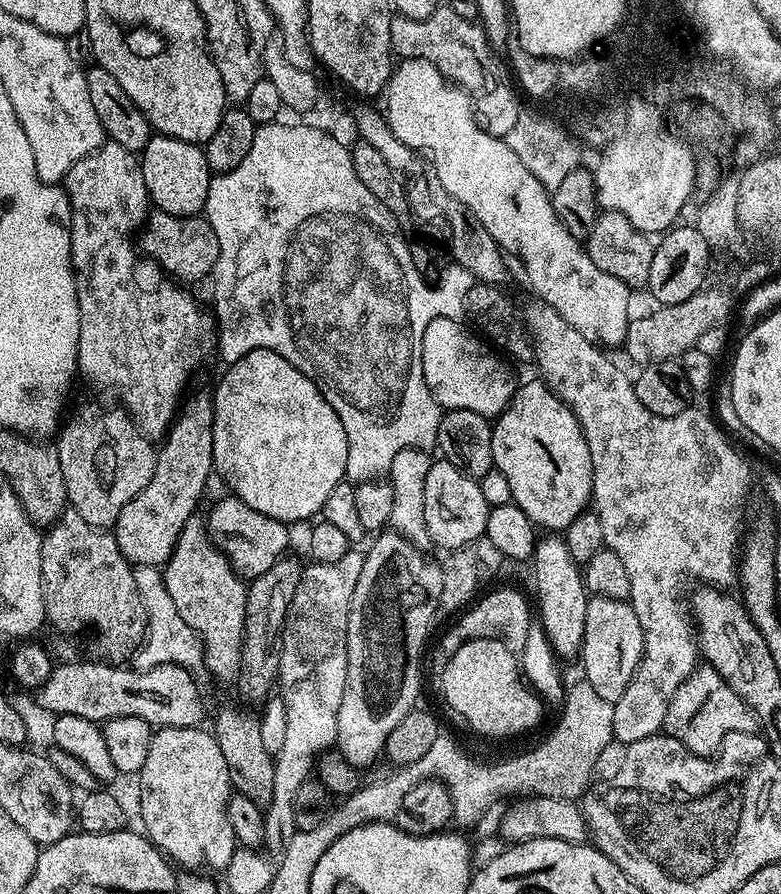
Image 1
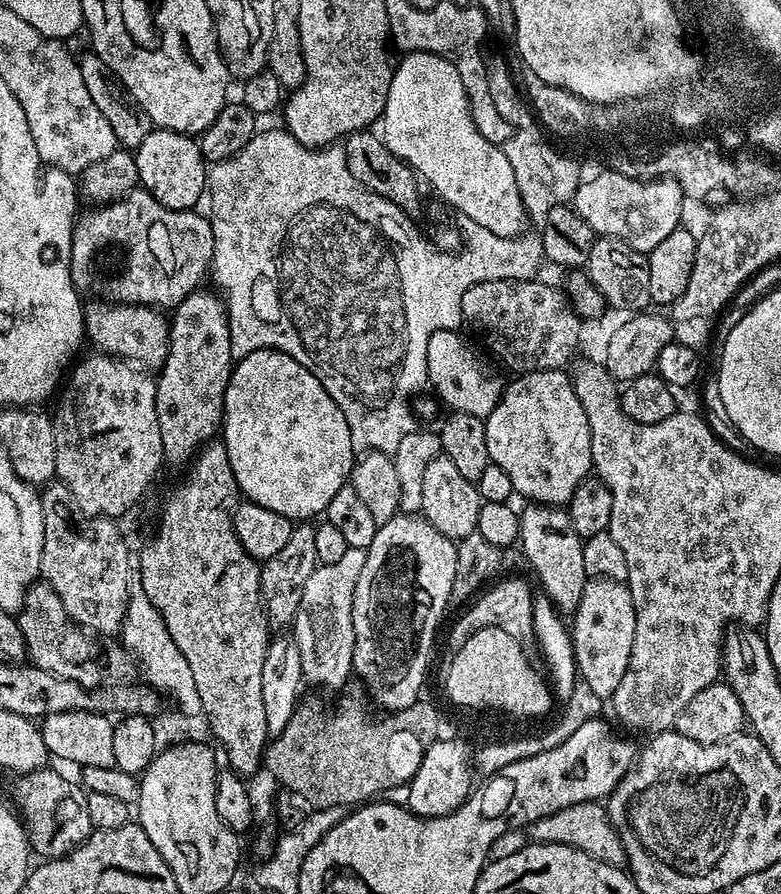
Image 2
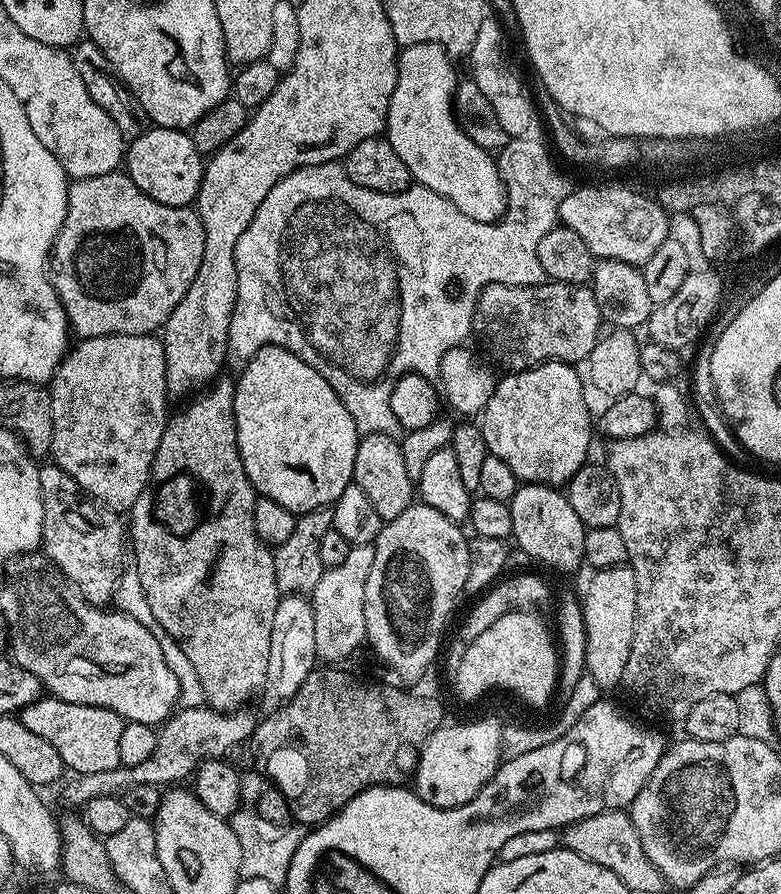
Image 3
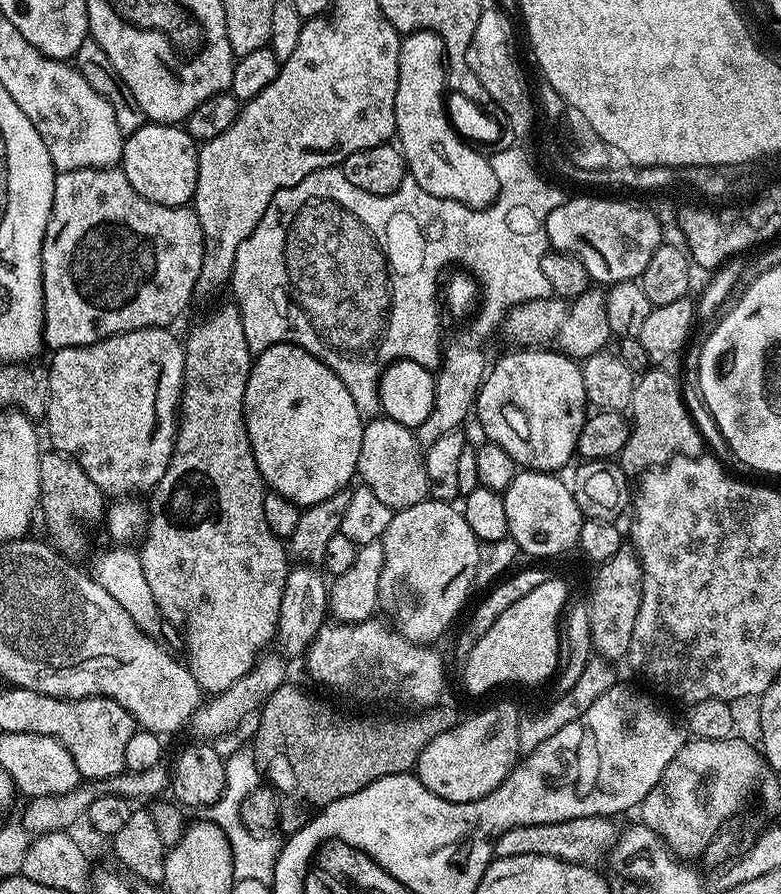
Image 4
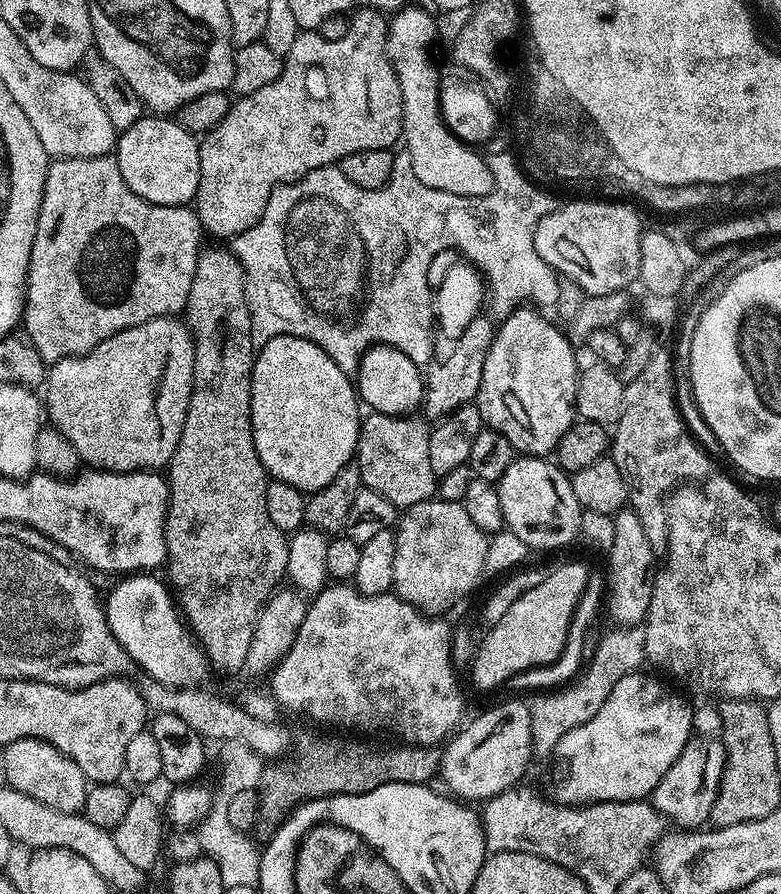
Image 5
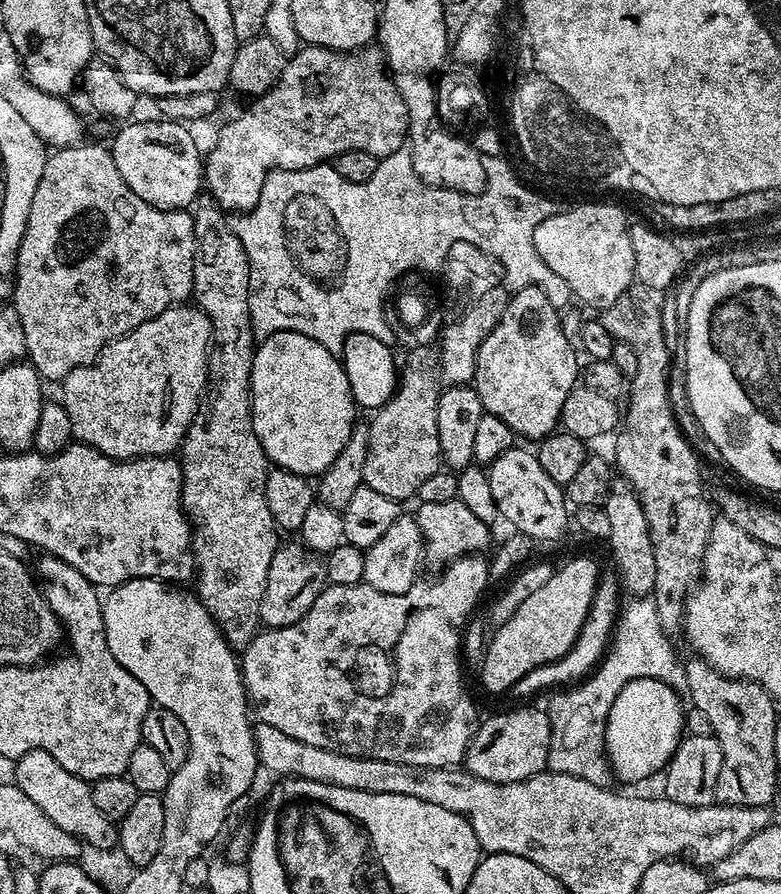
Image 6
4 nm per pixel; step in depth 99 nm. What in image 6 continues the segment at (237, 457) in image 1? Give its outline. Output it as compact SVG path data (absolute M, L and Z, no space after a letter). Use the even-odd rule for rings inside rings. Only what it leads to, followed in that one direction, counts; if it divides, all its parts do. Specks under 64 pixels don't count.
M275 332L259 341L252 357L252 425L269 461L277 468L309 478L319 477L338 458L358 423L358 407L337 353L297 332Z

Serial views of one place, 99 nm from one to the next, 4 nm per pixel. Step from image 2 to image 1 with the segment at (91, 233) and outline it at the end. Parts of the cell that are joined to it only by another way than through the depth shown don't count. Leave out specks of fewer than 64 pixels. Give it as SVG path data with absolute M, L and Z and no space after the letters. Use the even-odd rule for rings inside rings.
M159 210L149 211L142 229L142 240L143 236L143 255L156 261L169 277L180 282L211 277L220 253L218 234L214 234L214 226L210 226L203 215L175 216Z

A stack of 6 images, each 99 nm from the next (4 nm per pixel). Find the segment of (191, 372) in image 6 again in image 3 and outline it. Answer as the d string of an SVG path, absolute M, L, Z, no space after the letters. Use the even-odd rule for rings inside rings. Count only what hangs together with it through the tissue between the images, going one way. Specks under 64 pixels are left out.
M149 334L147 336L89 336L79 341L80 345L73 347L60 361L56 368L56 373L52 375L50 381L50 391L52 394L52 421L54 422L54 438L52 439L52 451L50 453L51 463L66 470L74 482L84 491L84 495L103 504L105 508L113 510L130 510L134 502L142 494L142 490L148 484L148 479L152 476L152 463L156 461L158 454L158 442L162 442L164 427L170 419L170 393L166 382L166 354L164 353L164 341L159 335Z

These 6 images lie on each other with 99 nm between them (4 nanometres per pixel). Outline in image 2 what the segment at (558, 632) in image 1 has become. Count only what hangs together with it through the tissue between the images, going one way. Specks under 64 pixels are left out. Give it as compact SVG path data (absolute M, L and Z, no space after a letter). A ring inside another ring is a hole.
M529 503L527 507L520 512L519 547L524 547L524 556L532 563L540 579L539 587L550 597L557 611L561 614L575 613L584 585L589 579L582 566L584 541L574 530L563 507L534 503Z

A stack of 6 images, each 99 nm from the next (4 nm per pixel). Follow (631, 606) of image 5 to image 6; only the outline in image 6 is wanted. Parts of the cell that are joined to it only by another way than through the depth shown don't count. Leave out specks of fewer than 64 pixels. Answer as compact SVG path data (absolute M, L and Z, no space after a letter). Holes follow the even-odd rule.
M620 482L608 493L602 506L606 510L606 518L610 518L606 544L612 547L612 556L616 559L614 568L623 591L632 598L649 595L654 586L654 546L650 542L650 526L646 522L642 502L638 502L636 493L627 483Z

